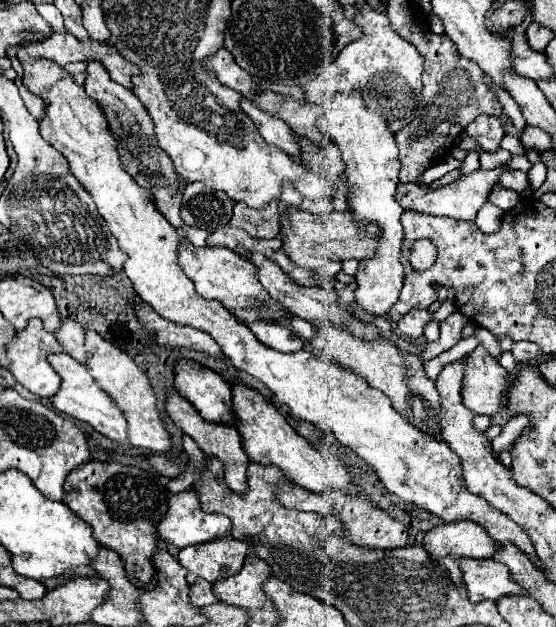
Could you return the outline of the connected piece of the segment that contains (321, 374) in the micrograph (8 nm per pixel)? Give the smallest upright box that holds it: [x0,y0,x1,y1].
[16,45,540,565]

